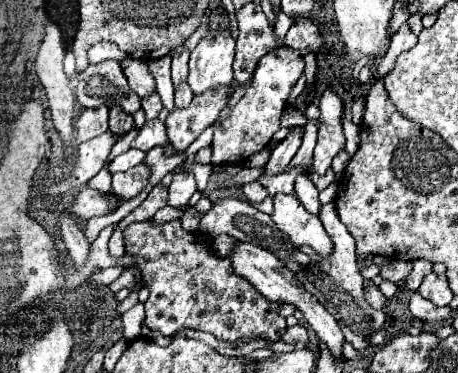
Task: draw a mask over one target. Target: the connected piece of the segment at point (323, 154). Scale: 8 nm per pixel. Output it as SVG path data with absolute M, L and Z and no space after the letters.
M326 90L320 96L320 130L318 142L314 148L314 164L312 170L320 176L330 168L334 156L344 148L344 132L342 132L342 100L332 90Z

